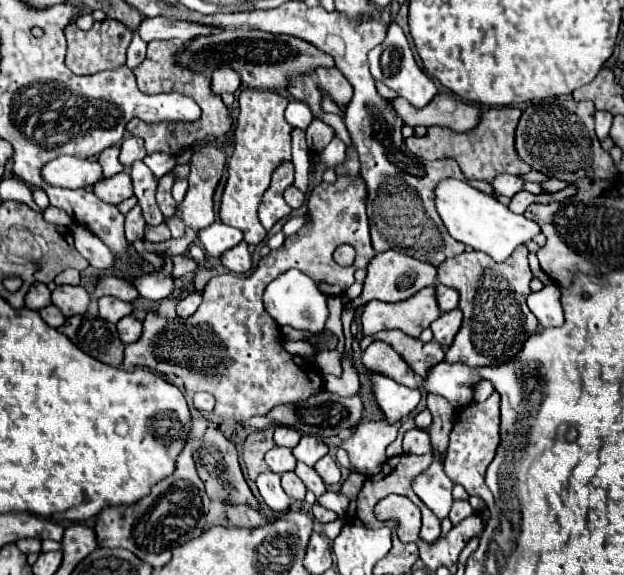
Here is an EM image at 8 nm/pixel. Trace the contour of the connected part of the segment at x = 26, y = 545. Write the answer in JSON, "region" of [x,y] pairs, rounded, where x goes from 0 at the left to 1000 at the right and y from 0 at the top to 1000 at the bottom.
{"region":[[[37,936],[27,943],[27,953],[37,960],[37,963],[50,963],[50,960],[66,960],[66,939],[63,936]]]}

